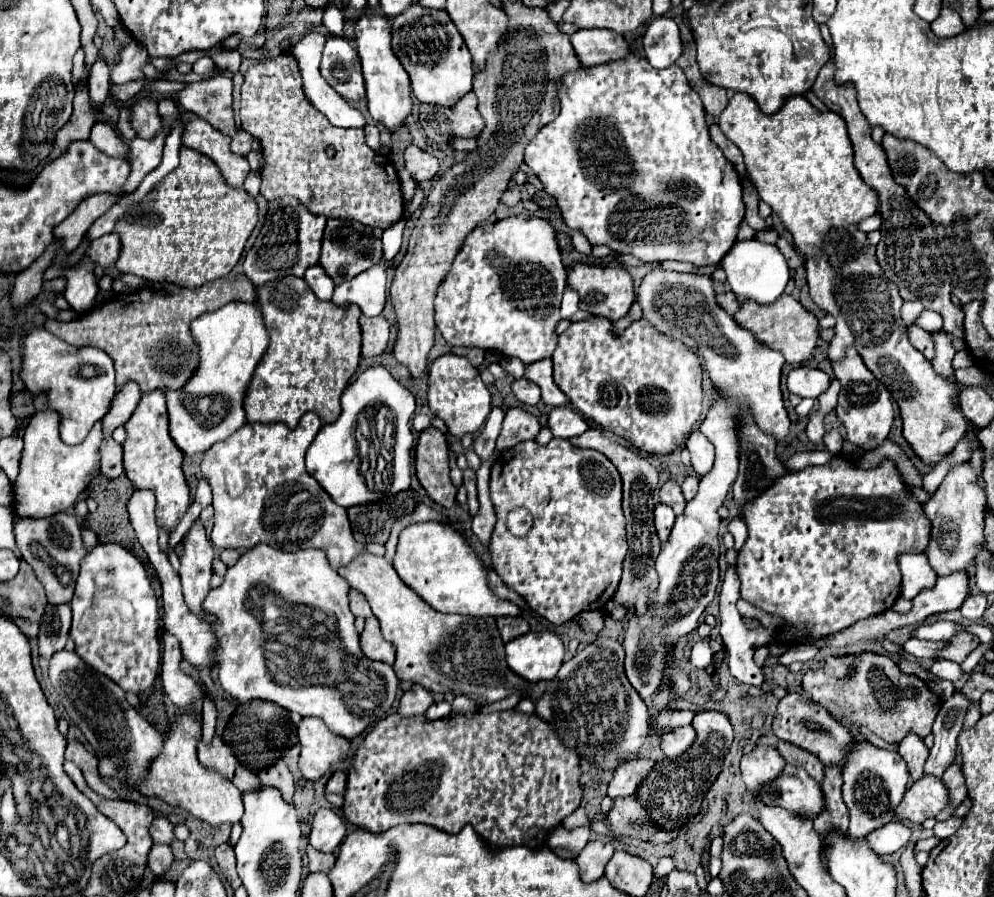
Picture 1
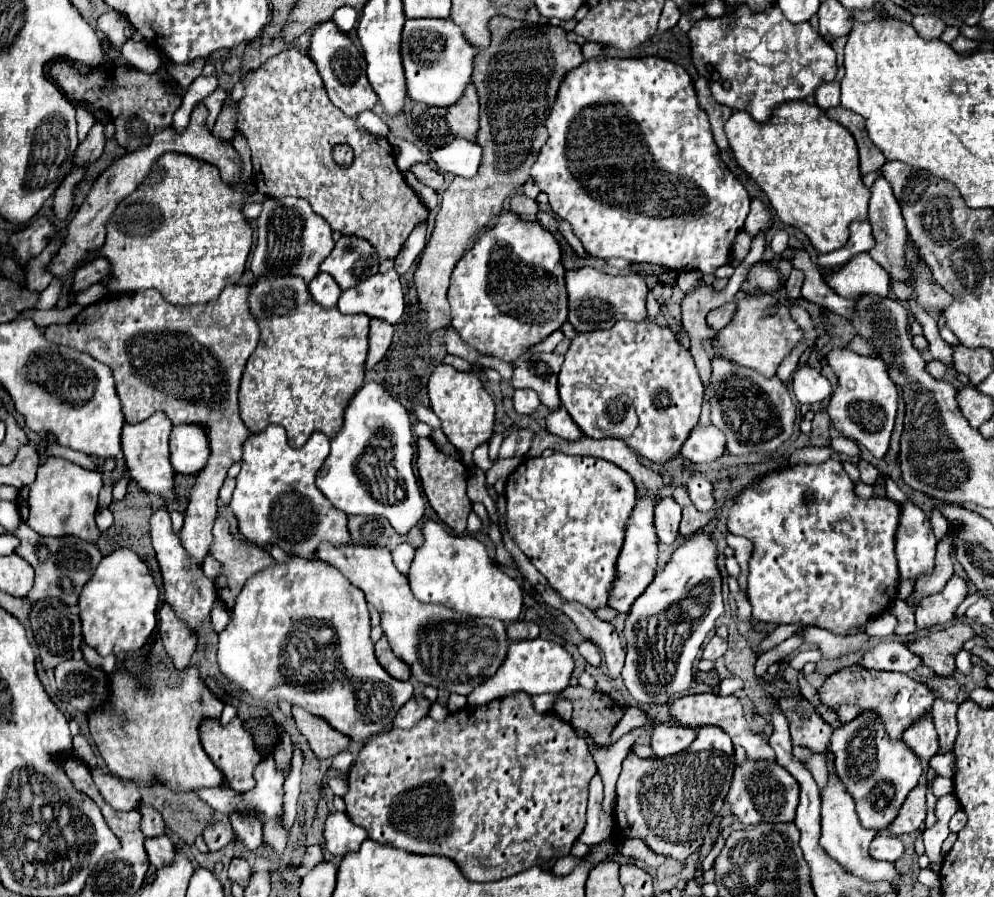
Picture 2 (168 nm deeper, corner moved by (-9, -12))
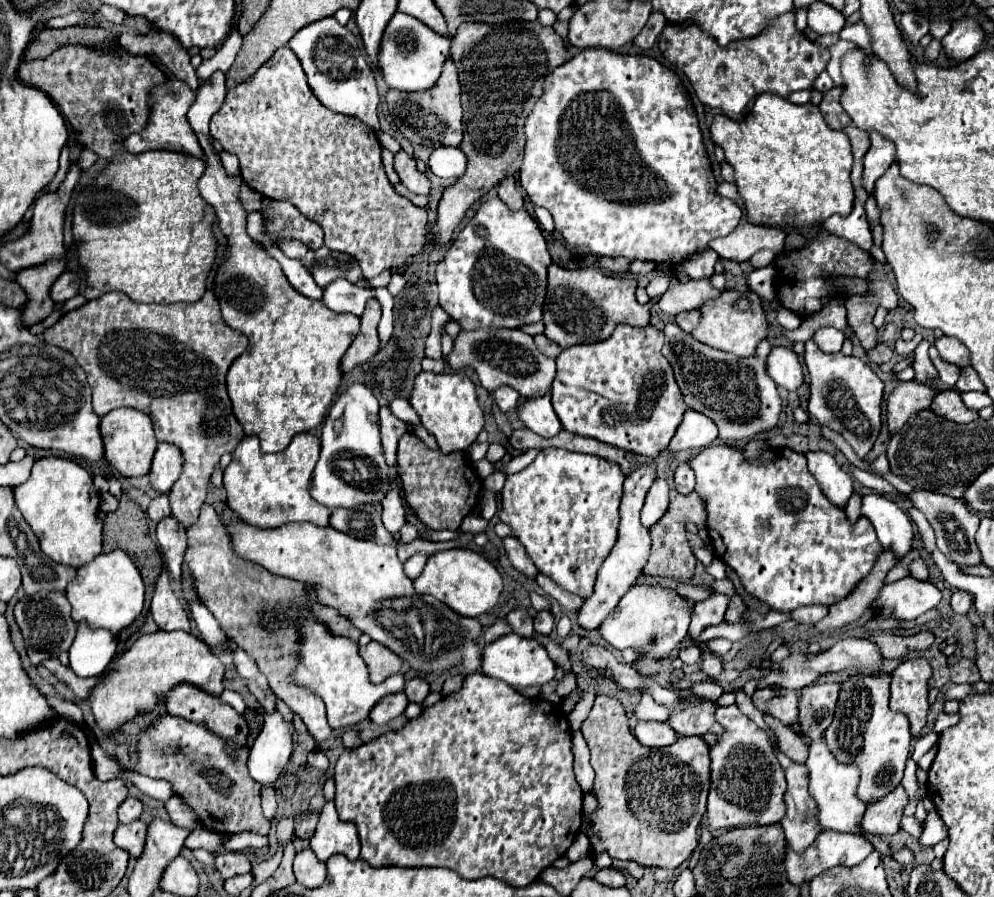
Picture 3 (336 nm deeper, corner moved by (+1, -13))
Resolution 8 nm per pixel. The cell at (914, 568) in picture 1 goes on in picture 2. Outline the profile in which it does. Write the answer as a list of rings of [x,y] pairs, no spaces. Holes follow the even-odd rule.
[[[904,502],[902,518],[896,532],[896,558],[902,580],[916,582],[920,576],[932,574],[936,538],[930,520],[912,502]]]

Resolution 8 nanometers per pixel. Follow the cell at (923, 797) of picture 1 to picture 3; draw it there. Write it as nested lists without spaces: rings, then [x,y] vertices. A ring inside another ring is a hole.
[[[896,787],[892,793],[884,795],[884,799],[876,799],[876,803],[870,803],[860,823],[874,835],[894,835],[900,829],[900,819],[906,803],[908,795],[904,787]]]

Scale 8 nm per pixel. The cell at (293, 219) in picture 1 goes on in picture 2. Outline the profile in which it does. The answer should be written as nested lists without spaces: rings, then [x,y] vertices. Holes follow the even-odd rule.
[[[268,198],[262,204],[262,214],[258,216],[258,246],[252,256],[252,274],[258,280],[260,276],[278,276],[294,274],[310,282],[318,272],[320,264],[334,248],[332,228],[314,214],[306,200],[298,198]]]

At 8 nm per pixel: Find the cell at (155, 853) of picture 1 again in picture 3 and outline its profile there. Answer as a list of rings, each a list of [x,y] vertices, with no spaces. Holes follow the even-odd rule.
[[[142,819],[126,823],[126,825],[120,823],[120,827],[116,827],[114,843],[116,847],[128,851],[130,855],[138,857],[144,849],[144,841],[146,841],[146,823]]]

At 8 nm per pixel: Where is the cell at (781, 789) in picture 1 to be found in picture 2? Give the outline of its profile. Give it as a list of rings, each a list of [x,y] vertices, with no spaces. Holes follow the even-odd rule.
[[[746,760],[736,768],[726,800],[730,804],[732,814],[736,814],[742,824],[750,826],[760,822],[794,822],[798,794],[800,794],[800,788],[796,778],[776,762],[766,764],[766,762]]]

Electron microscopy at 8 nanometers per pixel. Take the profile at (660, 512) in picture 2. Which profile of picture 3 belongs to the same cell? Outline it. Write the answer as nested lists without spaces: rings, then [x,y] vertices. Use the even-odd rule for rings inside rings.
[[[656,479],[642,507],[642,525],[650,529],[664,515],[666,507],[668,507],[668,483],[666,479]]]

